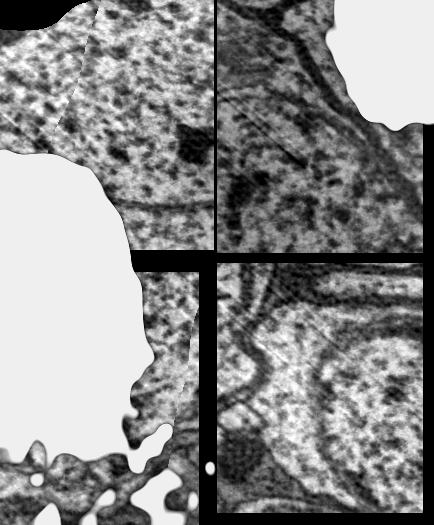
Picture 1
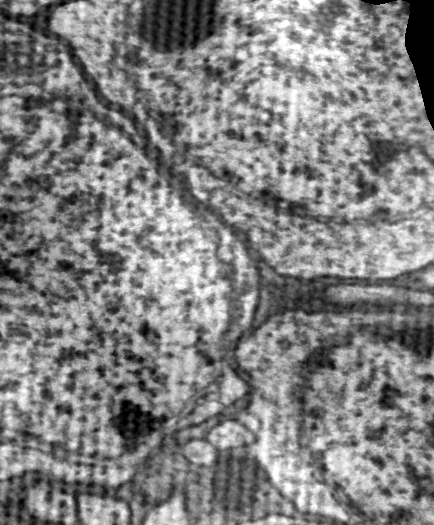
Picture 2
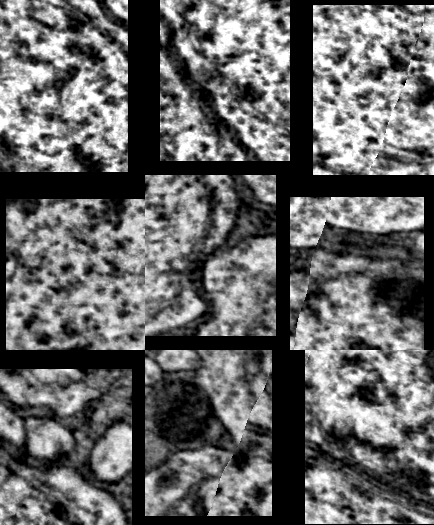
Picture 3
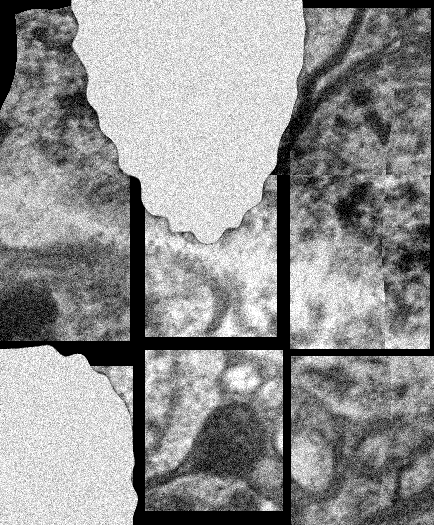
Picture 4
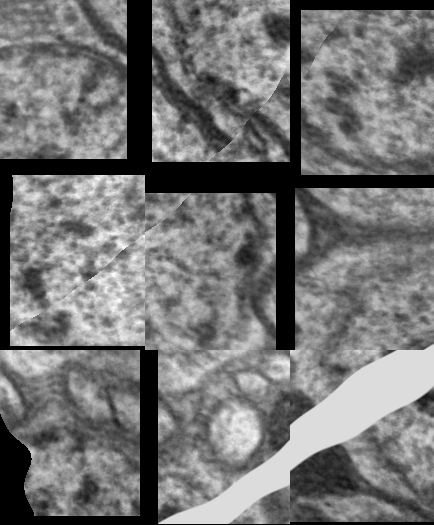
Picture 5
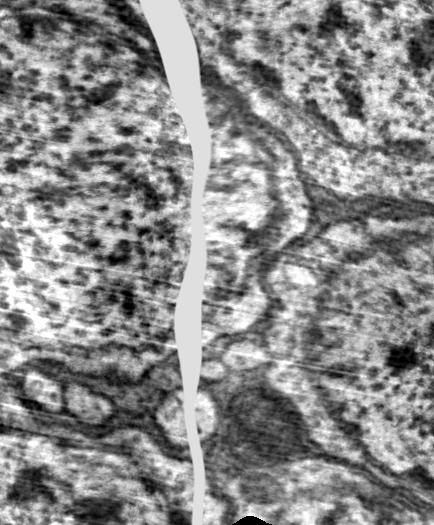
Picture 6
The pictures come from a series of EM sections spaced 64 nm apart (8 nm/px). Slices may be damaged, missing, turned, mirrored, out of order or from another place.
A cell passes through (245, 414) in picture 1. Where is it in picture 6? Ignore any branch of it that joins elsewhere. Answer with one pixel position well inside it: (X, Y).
(241, 355)

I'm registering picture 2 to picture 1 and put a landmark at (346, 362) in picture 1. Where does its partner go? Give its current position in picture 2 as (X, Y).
(338, 377)

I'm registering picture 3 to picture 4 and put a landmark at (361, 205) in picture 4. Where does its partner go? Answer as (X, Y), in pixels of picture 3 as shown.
(81, 165)

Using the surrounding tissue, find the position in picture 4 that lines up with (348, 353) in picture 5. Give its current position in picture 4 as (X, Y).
(161, 380)

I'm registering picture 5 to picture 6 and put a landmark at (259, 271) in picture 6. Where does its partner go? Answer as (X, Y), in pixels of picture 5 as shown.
(249, 294)

